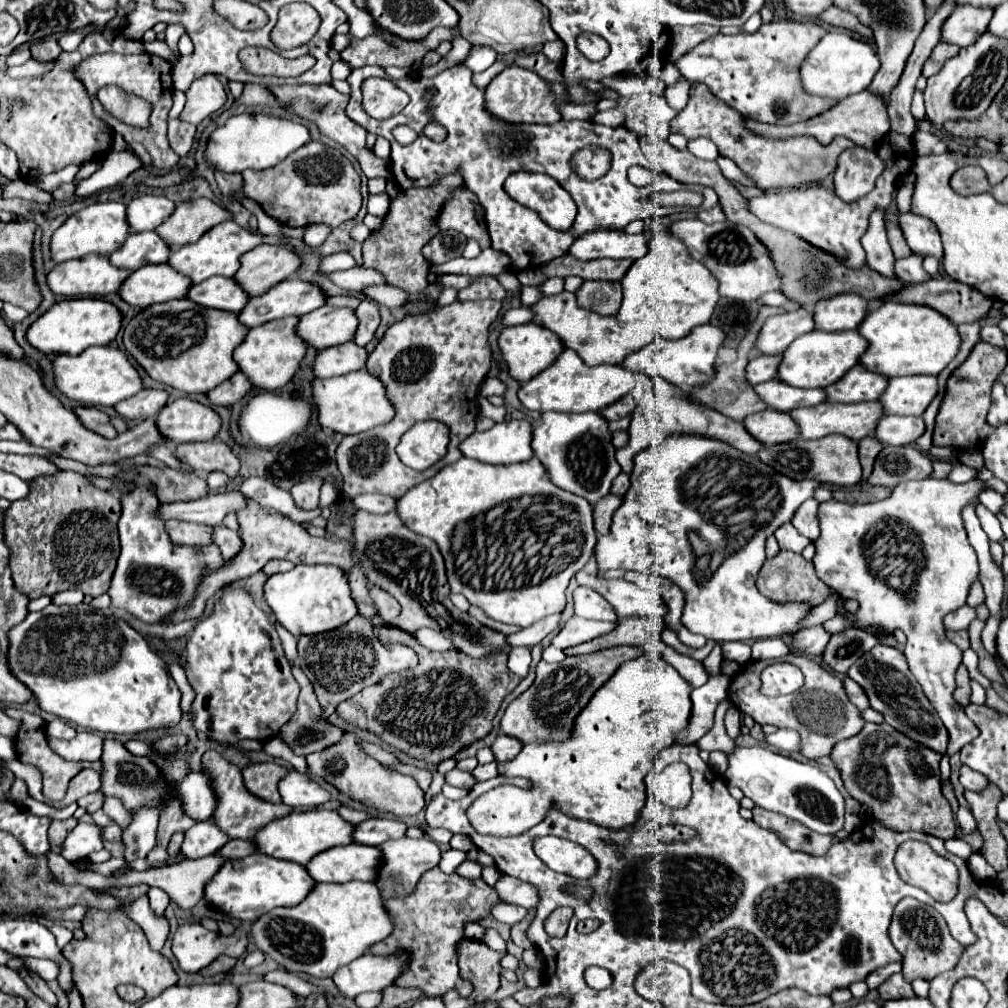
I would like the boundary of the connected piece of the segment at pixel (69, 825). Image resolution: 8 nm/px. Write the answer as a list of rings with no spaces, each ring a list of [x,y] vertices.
[[[65,819],[65,821],[53,821],[51,823],[51,829],[49,829],[49,843],[53,845],[53,841],[61,841],[61,839],[65,839],[67,835],[69,835],[69,831],[73,831],[75,829],[75,825],[77,825],[79,821],[77,819]]]

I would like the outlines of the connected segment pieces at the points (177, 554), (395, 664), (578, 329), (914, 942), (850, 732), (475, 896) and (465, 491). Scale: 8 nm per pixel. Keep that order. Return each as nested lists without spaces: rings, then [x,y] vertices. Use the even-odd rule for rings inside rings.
[[[141,481],[131,495],[123,495],[121,499],[123,513],[119,519],[119,539],[121,539],[121,555],[117,561],[117,569],[109,587],[111,605],[117,609],[125,609],[143,623],[161,625],[175,611],[187,609],[203,575],[211,569],[219,569],[225,565],[221,551],[215,543],[207,547],[181,547],[171,543],[163,519],[157,515],[159,499],[147,491],[147,481]]]
[[[357,615],[351,619],[351,623],[325,631],[319,635],[301,635],[299,637],[299,665],[303,667],[305,675],[311,679],[315,687],[315,695],[323,707],[325,719],[335,713],[337,705],[361,689],[375,685],[379,679],[383,679],[389,673],[413,669],[417,665],[417,655],[411,651],[411,647],[405,645],[389,645],[385,647],[373,633],[375,627],[389,627],[379,619],[379,615],[363,617]]]
[[[659,219],[647,221],[647,231],[651,233],[649,251],[645,257],[637,259],[623,277],[623,303],[617,315],[601,317],[593,311],[581,309],[575,295],[569,291],[543,297],[533,305],[533,323],[557,333],[565,347],[577,351],[587,365],[619,365],[627,355],[639,351],[655,337],[681,339],[693,327],[709,323],[715,311],[719,301],[719,281],[715,275],[711,275],[703,263],[691,259],[687,247],[683,247],[683,243],[679,243],[679,239],[675,239],[669,227]]]
[[[905,897],[903,901],[897,903],[893,921],[889,927],[889,937],[895,949],[903,955],[903,975],[907,981],[913,981],[913,979],[931,981],[935,979],[935,975],[955,969],[955,965],[959,963],[965,951],[965,947],[951,937],[945,919],[933,907],[919,903],[913,897]]]
[[[787,655],[781,661],[789,661],[797,665],[805,675],[805,685],[783,697],[765,697],[759,693],[759,673],[769,665],[769,661],[749,661],[741,665],[741,669],[731,677],[727,697],[735,707],[739,707],[741,713],[751,715],[757,723],[773,723],[777,727],[795,727],[801,735],[801,755],[815,761],[819,757],[825,757],[831,753],[833,745],[857,735],[865,719],[861,717],[861,711],[847,699],[843,681],[829,669],[821,667],[817,661],[809,659],[807,655]]]
[[[431,869],[421,875],[415,891],[411,891],[407,899],[387,901],[387,909],[395,917],[395,931],[387,939],[375,943],[371,951],[395,951],[397,947],[411,951],[409,973],[395,983],[397,987],[415,987],[427,997],[441,997],[455,989],[462,997],[467,997],[473,991],[473,986],[461,979],[457,971],[457,945],[465,939],[465,925],[489,917],[495,903],[503,901],[499,899],[495,887],[489,887],[483,879],[465,879]]]
[[[461,457],[457,463],[443,467],[435,477],[407,491],[407,495],[397,501],[397,513],[411,531],[415,531],[417,535],[425,535],[439,545],[445,557],[447,579],[453,593],[463,593],[471,601],[471,605],[481,607],[489,617],[521,627],[529,627],[535,621],[565,609],[565,589],[569,585],[569,579],[577,571],[581,571],[593,557],[593,549],[597,543],[591,503],[583,497],[563,491],[561,487],[555,487],[547,475],[547,469],[543,467],[543,463],[539,463],[537,457],[515,465],[489,465]],[[501,503],[505,503],[505,509],[493,509]],[[505,561],[527,563],[529,585],[507,589],[503,581],[505,571],[501,565]]]

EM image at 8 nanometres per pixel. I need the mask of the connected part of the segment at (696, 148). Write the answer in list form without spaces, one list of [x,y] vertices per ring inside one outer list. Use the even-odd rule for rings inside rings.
[[[705,137],[690,140],[687,148],[693,155],[701,159],[714,161],[719,157],[717,146]]]

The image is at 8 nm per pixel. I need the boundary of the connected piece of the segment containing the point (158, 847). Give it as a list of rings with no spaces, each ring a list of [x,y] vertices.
[[[105,737],[101,761],[103,761],[103,787],[101,787],[101,791],[105,795],[121,799],[123,807],[127,811],[131,811],[131,813],[135,813],[135,811],[139,811],[143,807],[151,807],[151,809],[159,807],[161,809],[159,829],[157,829],[157,843],[149,851],[147,859],[149,859],[149,863],[153,863],[153,861],[165,861],[167,859],[165,857],[165,849],[167,849],[167,843],[169,843],[171,835],[177,833],[177,831],[191,829],[197,823],[195,819],[191,819],[189,815],[185,815],[185,811],[181,807],[179,789],[177,787],[169,787],[169,781],[161,775],[161,769],[149,757],[135,757],[135,755],[131,755],[123,747],[123,743],[119,739]]]

